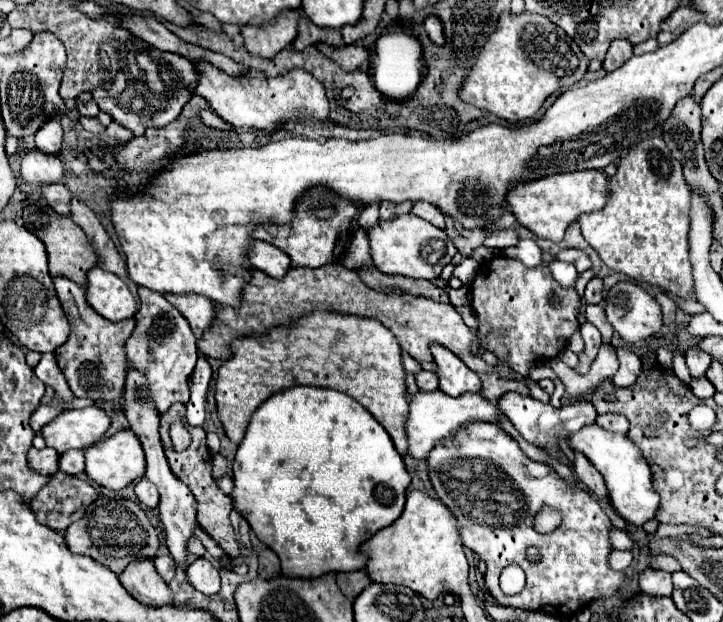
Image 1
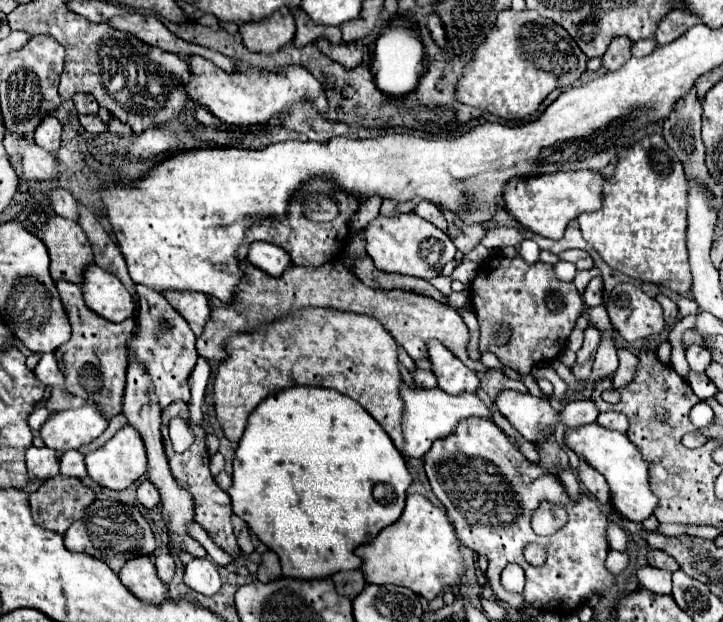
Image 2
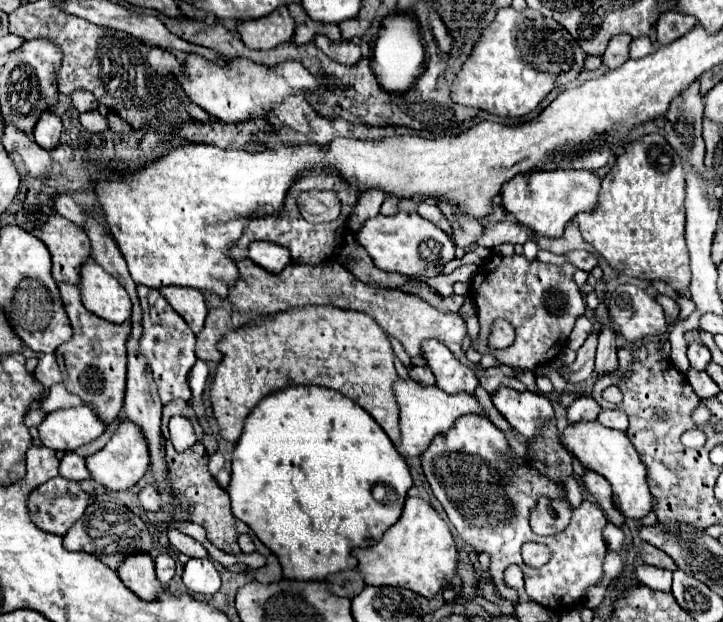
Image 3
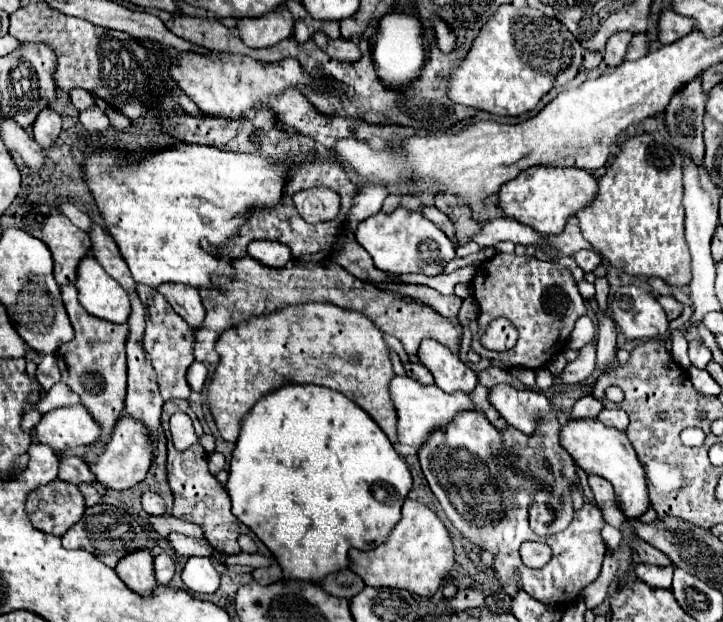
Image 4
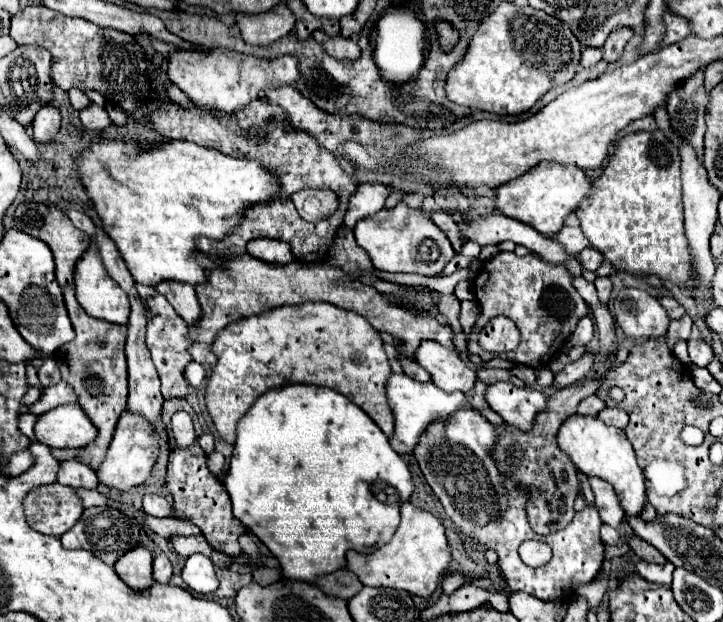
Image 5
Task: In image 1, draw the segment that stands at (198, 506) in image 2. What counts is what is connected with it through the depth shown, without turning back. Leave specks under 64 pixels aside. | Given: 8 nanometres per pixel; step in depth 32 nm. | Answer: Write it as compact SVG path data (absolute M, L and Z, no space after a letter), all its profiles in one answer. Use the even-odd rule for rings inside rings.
M172 404L168 408L168 412L162 414L162 422L160 422L160 434L162 434L162 446L164 446L164 452L166 452L166 458L168 458L168 464L172 468L172 474L182 480L190 492L194 494L196 498L196 520L198 524L212 536L212 540L230 556L230 558L238 558L240 556L240 544L236 540L236 534L230 526L230 512L232 512L232 500L218 488L216 480L212 478L212 464L210 464L210 452L208 452L208 446L206 446L206 432L202 428L194 428L194 426L188 426L190 434L192 434L192 444L184 450L184 452L176 452L172 448L172 440L170 440L169 427L172 420L180 418L184 420L182 416L186 412L186 406L184 404Z

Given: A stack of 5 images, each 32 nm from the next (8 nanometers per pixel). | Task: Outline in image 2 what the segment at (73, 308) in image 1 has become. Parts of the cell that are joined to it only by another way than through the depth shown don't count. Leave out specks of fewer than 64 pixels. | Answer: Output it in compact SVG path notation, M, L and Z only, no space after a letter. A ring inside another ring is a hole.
M64 280L56 282L56 288L60 292L62 304L66 308L68 320L72 324L72 338L56 348L58 366L64 374L66 390L74 396L80 396L84 400L94 402L100 406L100 412L108 416L108 420L122 410L122 396L124 396L124 384L126 384L126 366L128 366L128 354L126 354L126 342L132 336L134 320L128 318L122 324L114 324L104 320L102 316L96 316L90 312L82 300L82 290L76 284L68 284Z

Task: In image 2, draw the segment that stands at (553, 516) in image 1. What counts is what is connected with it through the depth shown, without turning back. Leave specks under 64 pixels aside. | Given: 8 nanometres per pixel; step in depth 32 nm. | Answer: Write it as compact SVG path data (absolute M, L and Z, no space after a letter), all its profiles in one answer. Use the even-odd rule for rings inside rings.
M540 502L540 506L532 514L532 530L540 536L558 532L566 522L568 522L568 514L562 504Z

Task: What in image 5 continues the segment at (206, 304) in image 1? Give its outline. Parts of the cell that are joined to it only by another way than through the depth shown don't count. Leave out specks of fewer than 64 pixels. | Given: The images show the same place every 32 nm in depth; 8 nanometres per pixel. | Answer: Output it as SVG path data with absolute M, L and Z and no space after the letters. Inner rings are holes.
M164 280L156 286L156 290L172 304L172 308L186 320L188 326L200 320L200 304L198 304L194 286L182 284L176 280Z

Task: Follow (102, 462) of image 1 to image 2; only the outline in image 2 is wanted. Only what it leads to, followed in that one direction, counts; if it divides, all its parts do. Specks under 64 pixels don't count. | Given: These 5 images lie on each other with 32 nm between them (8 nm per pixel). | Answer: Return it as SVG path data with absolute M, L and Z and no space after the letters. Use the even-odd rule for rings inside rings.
M126 424L102 448L86 456L86 470L88 470L88 476L100 486L110 490L124 490L132 486L146 472L146 462L148 458L146 458L146 448L140 432L136 432L134 426Z

